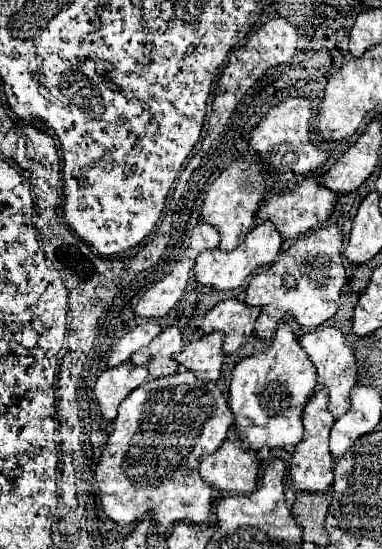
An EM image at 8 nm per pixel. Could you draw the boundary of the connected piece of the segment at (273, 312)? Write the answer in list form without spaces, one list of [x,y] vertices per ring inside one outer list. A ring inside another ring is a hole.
[[[330,225],[308,233],[308,237],[300,237],[292,247],[280,251],[272,265],[260,267],[246,287],[244,301],[248,305],[262,307],[254,333],[268,341],[284,317],[294,319],[304,327],[322,325],[336,313],[344,283],[346,269],[342,265],[342,231],[336,225]]]

